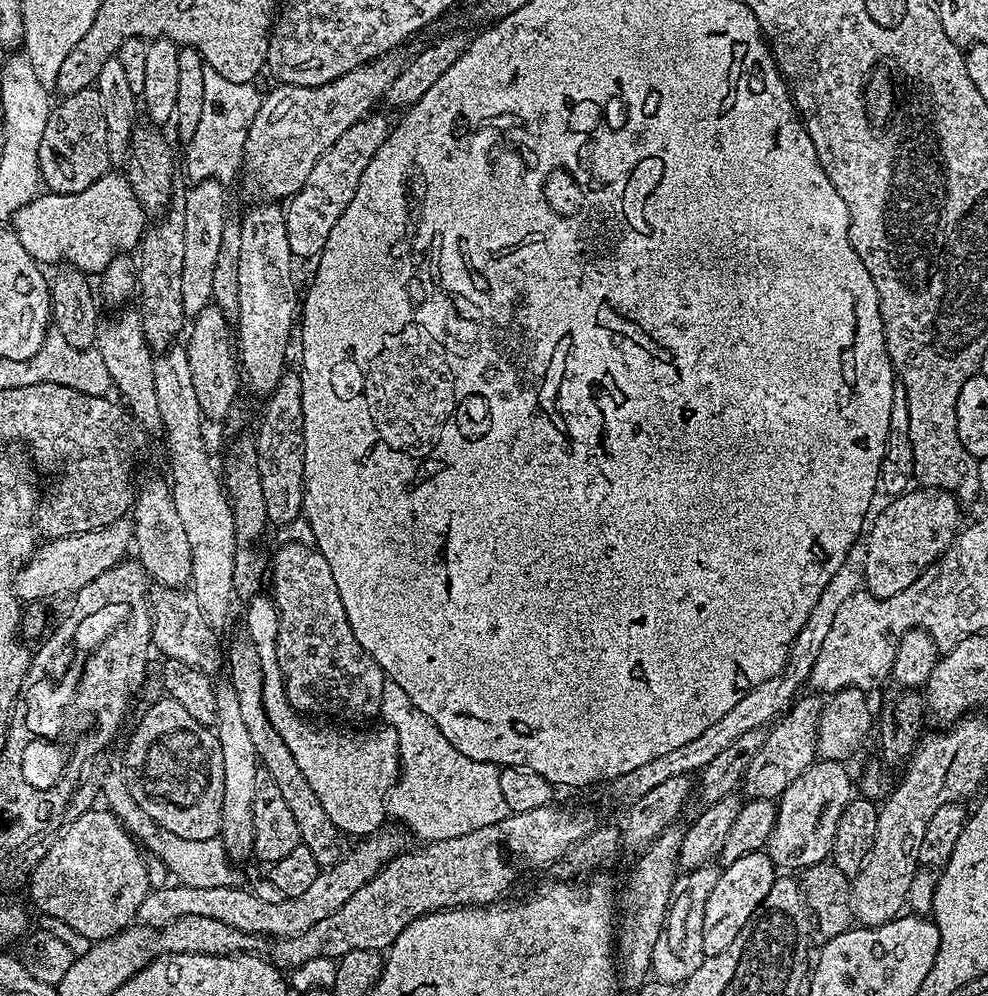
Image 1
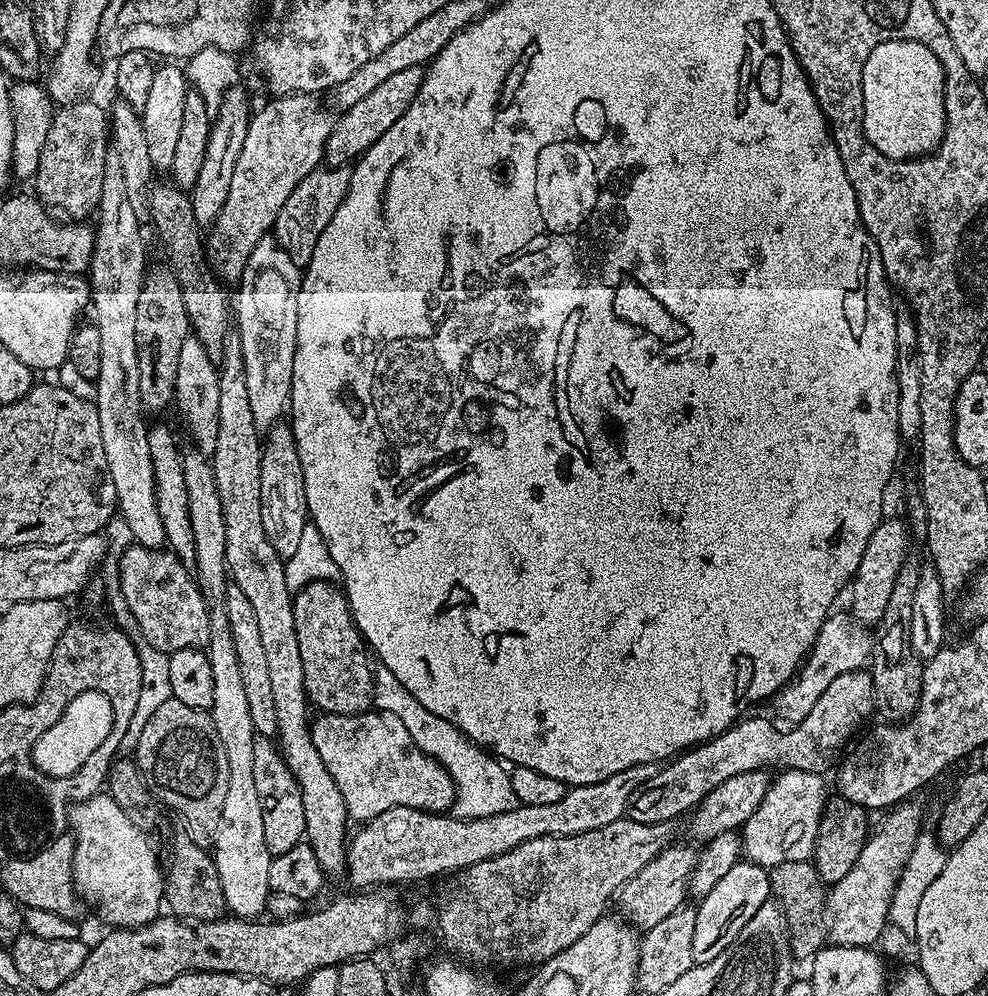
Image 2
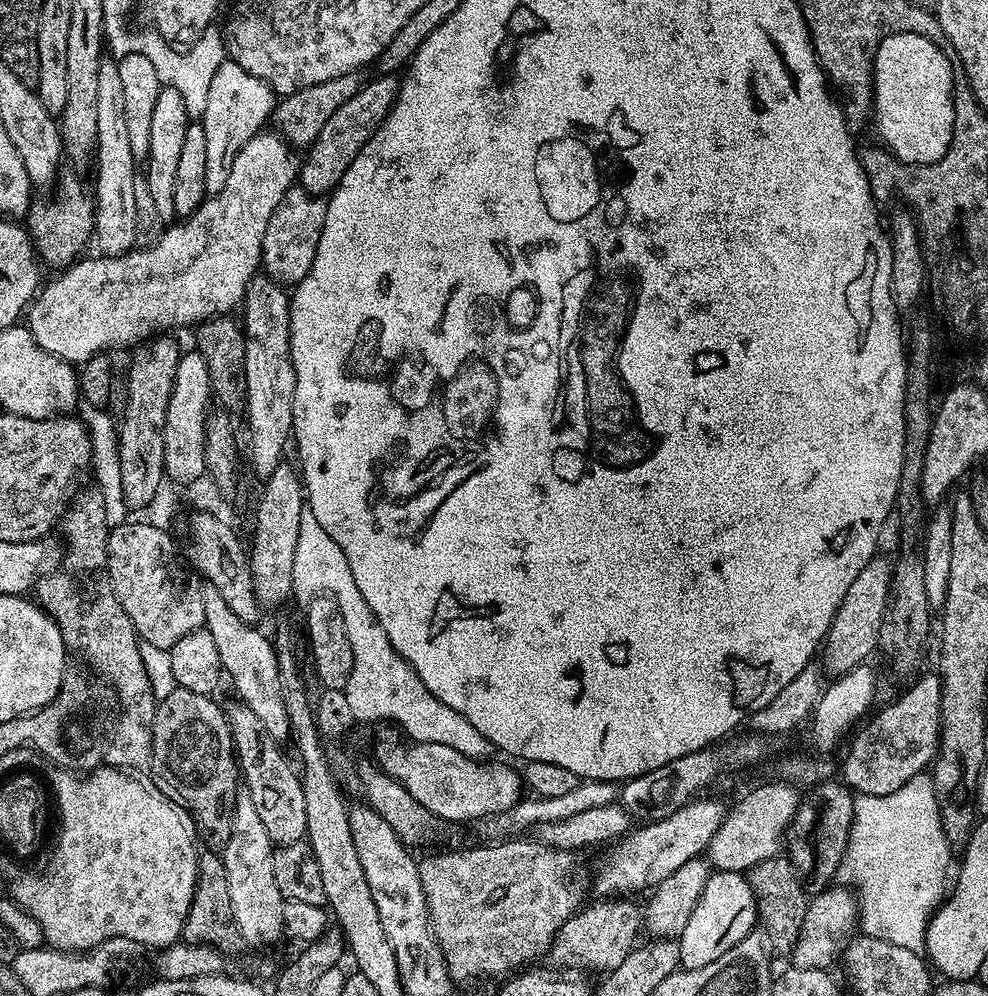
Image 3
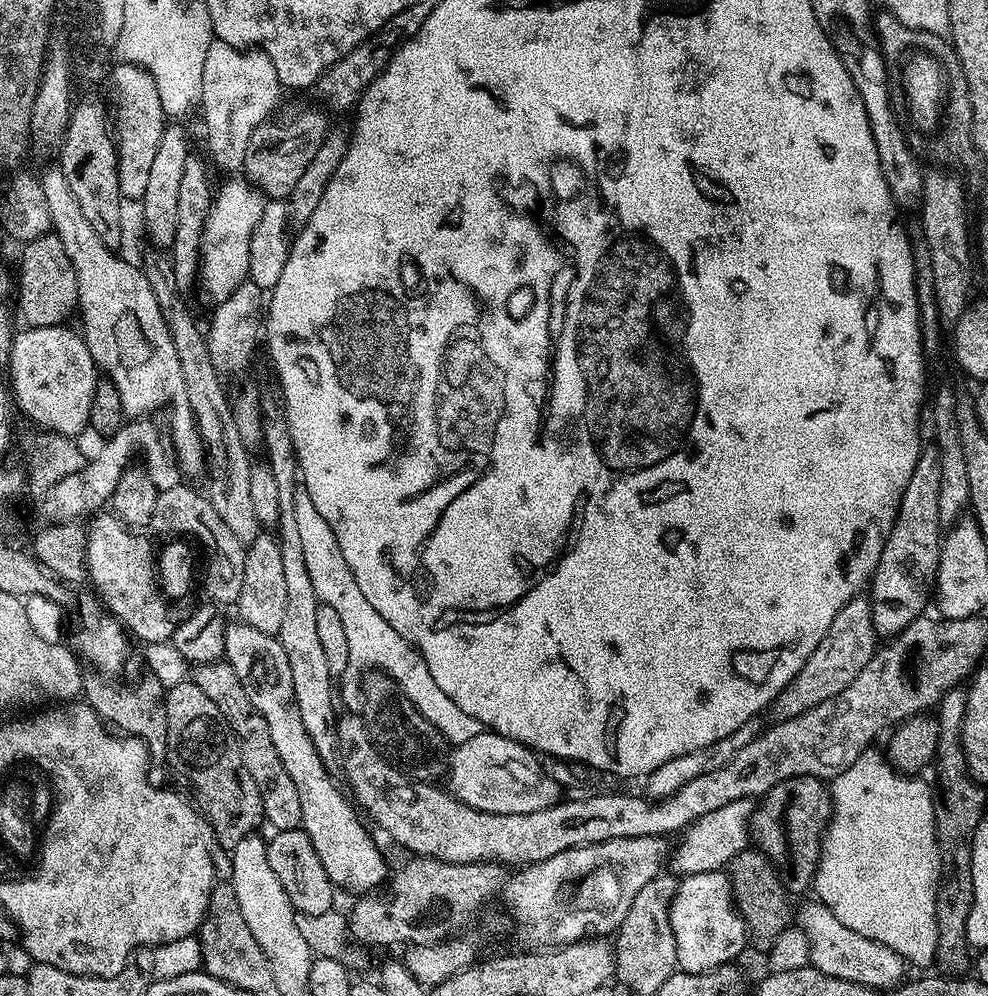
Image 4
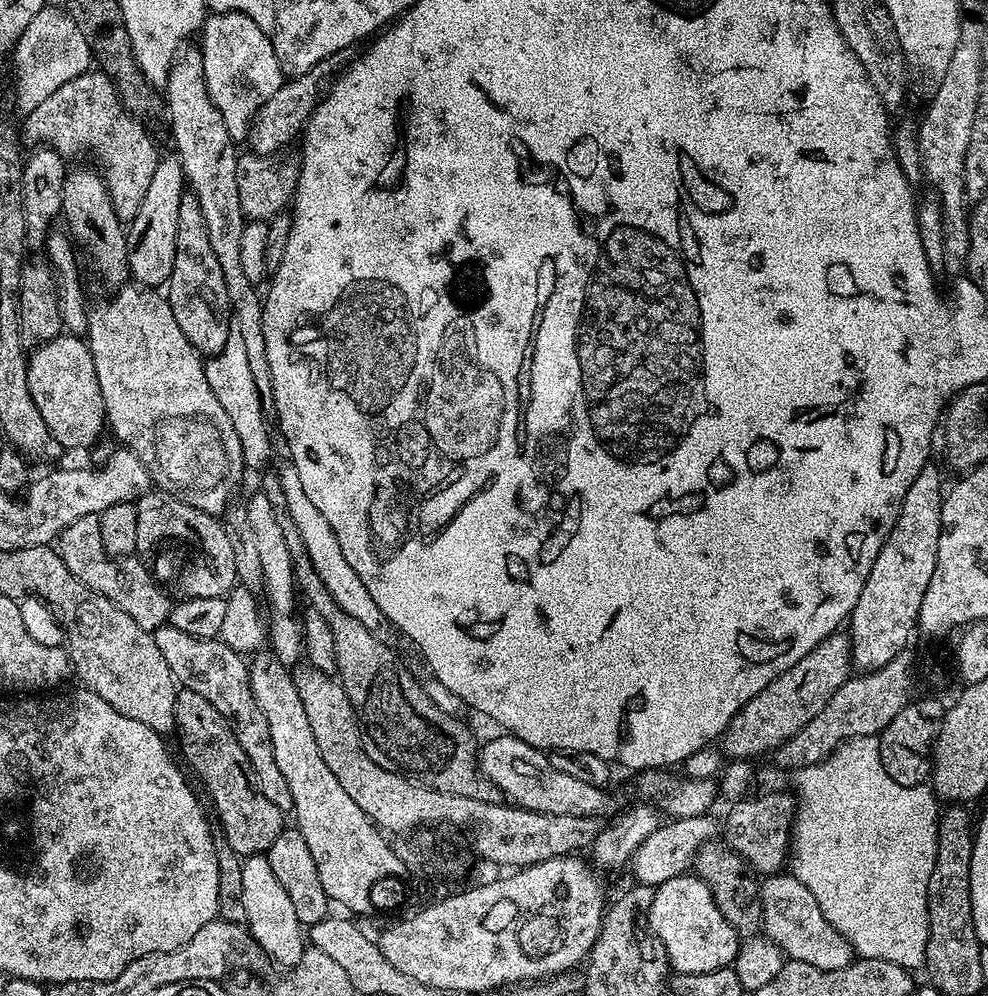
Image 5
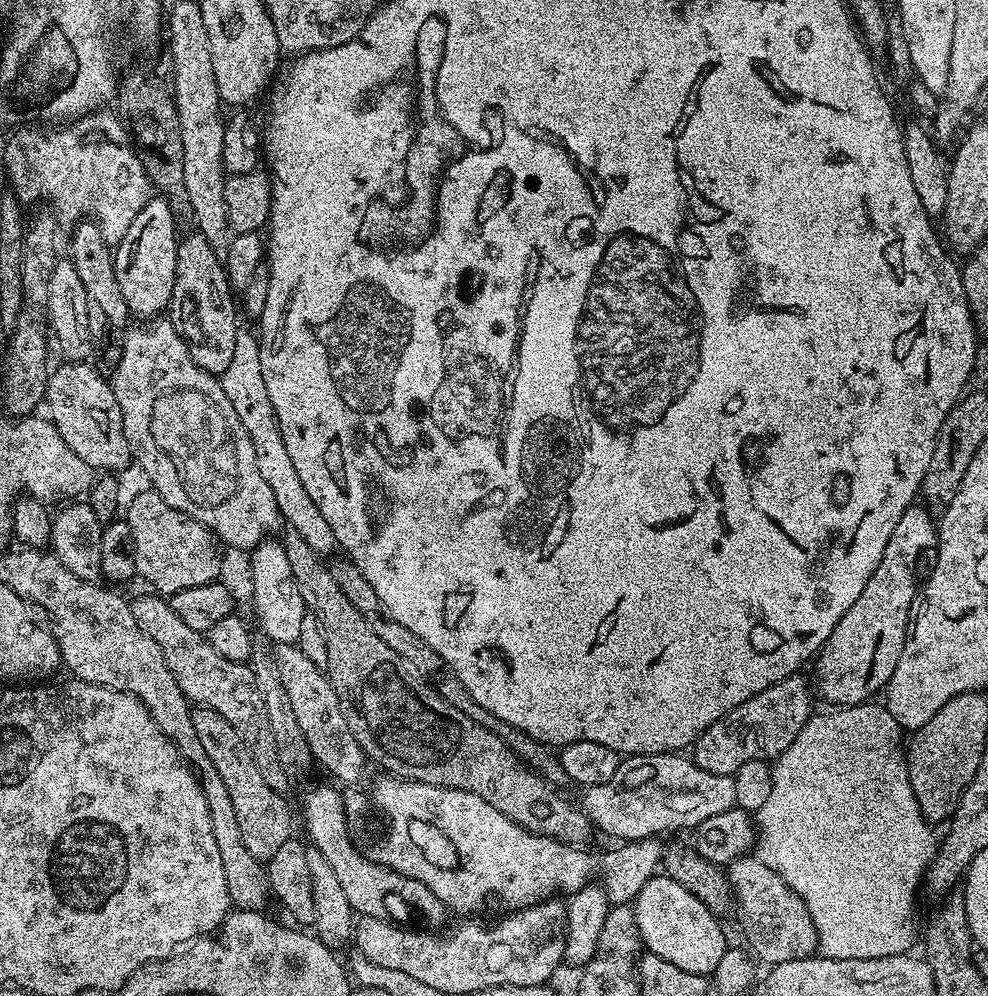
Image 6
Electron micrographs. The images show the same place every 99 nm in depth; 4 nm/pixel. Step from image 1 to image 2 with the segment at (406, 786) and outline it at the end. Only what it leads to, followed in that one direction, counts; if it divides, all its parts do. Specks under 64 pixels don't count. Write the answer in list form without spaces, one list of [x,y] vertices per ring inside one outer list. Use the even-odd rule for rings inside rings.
[[[382,666],[374,672],[372,702],[379,711],[397,716],[402,726],[410,730],[410,738],[414,738],[418,750],[434,758],[448,771],[456,787],[454,812],[459,819],[490,818],[517,808],[509,769],[489,749],[475,744],[462,730],[458,730],[458,726],[446,722],[446,718],[438,718],[438,714],[430,714],[430,710],[426,710],[426,706],[422,706],[422,702],[418,702],[418,698],[414,698],[414,694],[410,694],[410,690],[406,690],[406,686],[402,686],[402,682]]]

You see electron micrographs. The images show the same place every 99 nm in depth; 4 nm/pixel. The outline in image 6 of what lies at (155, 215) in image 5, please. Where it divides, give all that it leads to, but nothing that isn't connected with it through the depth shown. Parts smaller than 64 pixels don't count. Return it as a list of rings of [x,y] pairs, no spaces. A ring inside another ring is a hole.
[[[149,198],[146,206],[138,210],[138,218],[134,218],[130,230],[115,245],[114,259],[118,287],[122,289],[122,298],[126,298],[126,306],[133,317],[141,316],[141,321],[148,322],[168,312],[168,303],[174,294],[174,278],[176,277],[176,213],[168,200]]]

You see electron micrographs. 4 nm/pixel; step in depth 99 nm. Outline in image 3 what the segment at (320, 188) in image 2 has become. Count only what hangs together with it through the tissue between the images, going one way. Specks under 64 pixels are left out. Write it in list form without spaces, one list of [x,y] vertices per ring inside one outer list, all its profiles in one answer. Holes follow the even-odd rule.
[[[294,186],[278,202],[278,210],[270,214],[270,222],[266,222],[266,234],[262,238],[262,250],[260,251],[260,263],[263,271],[271,276],[278,284],[295,286],[302,278],[306,278],[312,269],[314,254],[318,250],[318,238],[322,234],[322,226],[326,222],[326,210],[328,202],[325,197],[311,196],[305,188]]]

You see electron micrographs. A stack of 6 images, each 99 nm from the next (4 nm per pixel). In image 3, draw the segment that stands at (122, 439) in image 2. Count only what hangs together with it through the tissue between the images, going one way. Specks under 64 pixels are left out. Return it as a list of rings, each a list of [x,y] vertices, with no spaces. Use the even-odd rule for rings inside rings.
[[[101,59],[98,66],[98,138],[94,153],[96,168],[96,188],[94,184],[94,201],[96,203],[96,226],[94,229],[95,251],[105,258],[122,257],[133,251],[135,245],[135,204],[134,182],[138,177],[136,164],[138,157],[130,150],[130,133],[126,131],[126,101],[122,99],[122,74],[115,59]]]

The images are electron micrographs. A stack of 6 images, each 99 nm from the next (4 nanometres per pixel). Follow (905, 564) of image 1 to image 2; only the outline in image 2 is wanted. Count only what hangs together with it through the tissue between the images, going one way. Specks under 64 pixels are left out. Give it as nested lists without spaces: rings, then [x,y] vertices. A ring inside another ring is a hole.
[[[881,519],[874,534],[870,534],[870,542],[866,542],[866,554],[862,554],[862,562],[858,562],[858,570],[850,585],[850,615],[857,624],[879,625],[886,610],[886,602],[890,602],[890,593],[894,591],[894,580],[898,578],[898,570],[902,570],[905,560],[909,559],[908,540],[910,541],[910,529],[903,519]]]

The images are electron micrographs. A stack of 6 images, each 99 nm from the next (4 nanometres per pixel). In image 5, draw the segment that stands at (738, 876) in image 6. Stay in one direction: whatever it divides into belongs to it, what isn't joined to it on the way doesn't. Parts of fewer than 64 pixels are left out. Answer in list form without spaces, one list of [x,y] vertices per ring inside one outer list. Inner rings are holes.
[[[765,876],[759,885],[760,905],[764,911],[763,935],[777,944],[788,960],[806,962],[806,966],[814,966],[818,970],[842,970],[847,964],[853,963],[852,947],[846,938],[842,938],[830,926],[830,922],[826,922],[826,916],[822,914],[814,894],[810,894],[810,890],[806,890],[796,876]]]

